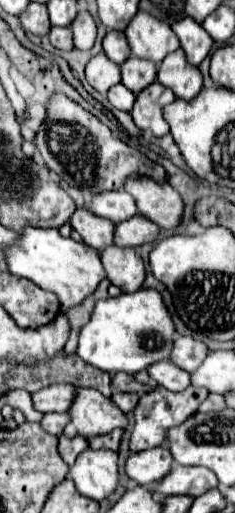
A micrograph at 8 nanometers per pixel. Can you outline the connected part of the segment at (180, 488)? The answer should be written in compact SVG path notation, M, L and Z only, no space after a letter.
M175 465L171 473L157 485L157 493L169 497L169 495L191 495L199 497L207 489L217 487L217 477L207 467L185 467Z

